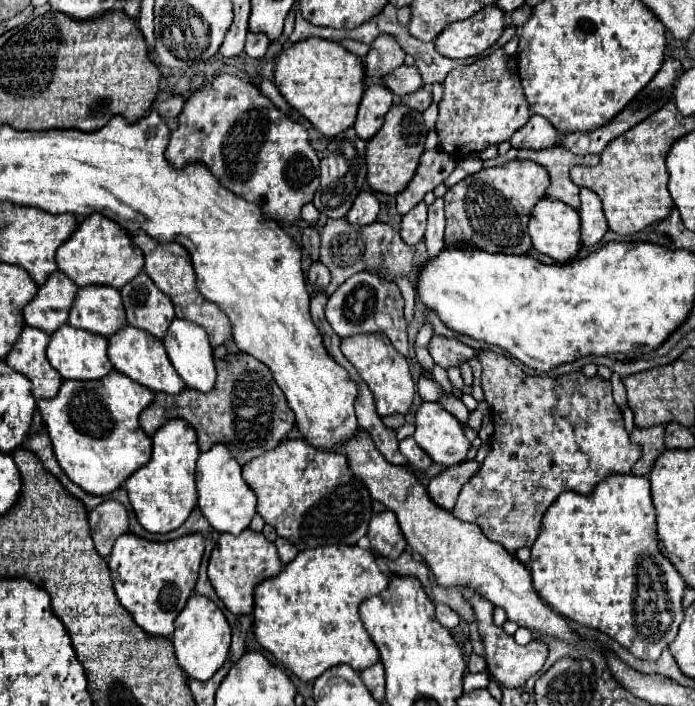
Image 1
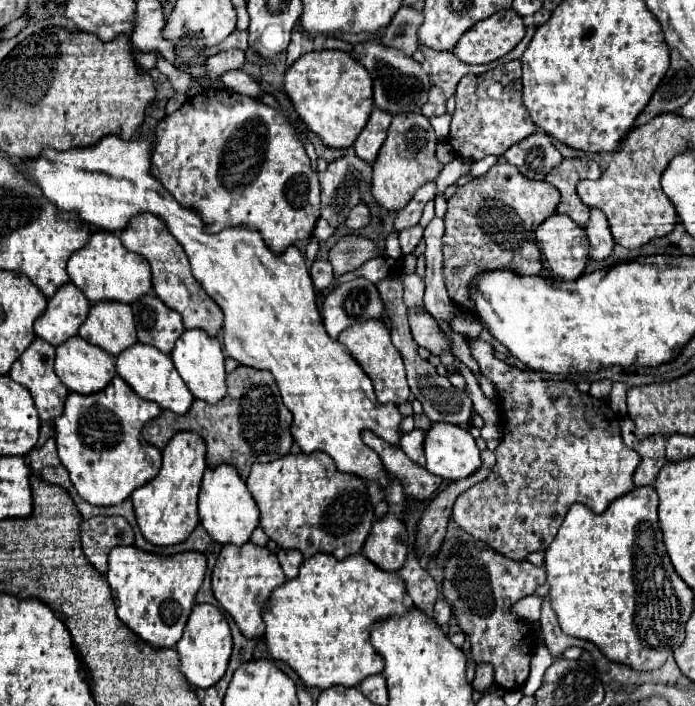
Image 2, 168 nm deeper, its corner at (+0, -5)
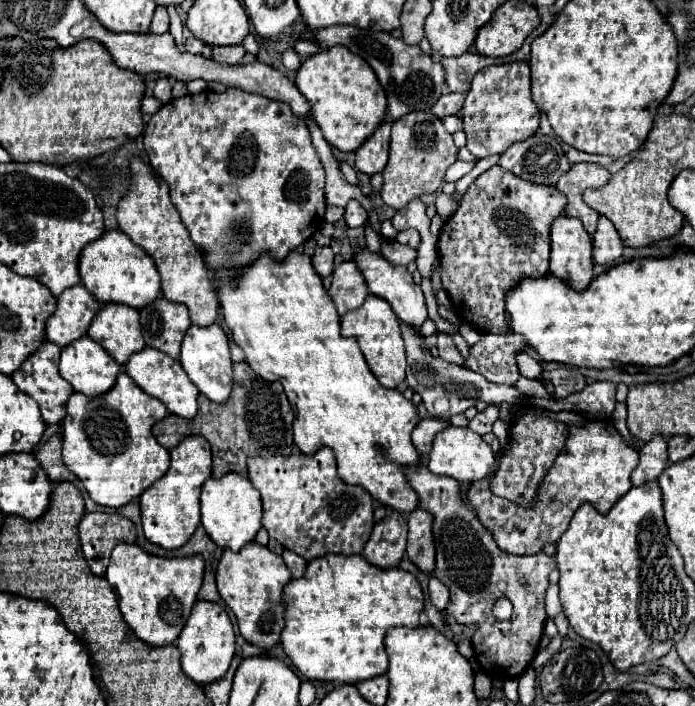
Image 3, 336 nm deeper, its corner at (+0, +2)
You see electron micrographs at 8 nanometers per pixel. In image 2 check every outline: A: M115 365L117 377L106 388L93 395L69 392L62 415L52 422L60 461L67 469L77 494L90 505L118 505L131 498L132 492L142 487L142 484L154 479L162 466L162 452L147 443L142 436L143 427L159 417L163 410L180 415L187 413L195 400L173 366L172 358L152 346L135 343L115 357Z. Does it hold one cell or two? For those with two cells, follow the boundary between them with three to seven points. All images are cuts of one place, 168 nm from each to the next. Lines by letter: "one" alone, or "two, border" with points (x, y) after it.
A: two, border (117, 376), (139, 396), (153, 400), (163, 409)

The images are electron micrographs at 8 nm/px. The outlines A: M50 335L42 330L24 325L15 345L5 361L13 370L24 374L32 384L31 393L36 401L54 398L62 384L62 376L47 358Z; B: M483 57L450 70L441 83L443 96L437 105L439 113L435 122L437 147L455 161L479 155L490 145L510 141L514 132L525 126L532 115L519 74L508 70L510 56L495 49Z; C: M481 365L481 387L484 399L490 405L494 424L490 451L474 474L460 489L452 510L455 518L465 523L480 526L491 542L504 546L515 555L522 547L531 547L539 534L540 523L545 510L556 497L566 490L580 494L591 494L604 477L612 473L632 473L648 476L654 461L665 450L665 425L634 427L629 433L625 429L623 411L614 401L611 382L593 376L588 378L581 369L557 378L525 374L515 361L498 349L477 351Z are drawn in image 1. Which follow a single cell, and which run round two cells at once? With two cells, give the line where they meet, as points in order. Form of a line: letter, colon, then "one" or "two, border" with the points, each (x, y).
A: one
B: one
C: two, border (629, 433), (629, 438), (640, 448), (640, 455), (631, 466), (631, 472)

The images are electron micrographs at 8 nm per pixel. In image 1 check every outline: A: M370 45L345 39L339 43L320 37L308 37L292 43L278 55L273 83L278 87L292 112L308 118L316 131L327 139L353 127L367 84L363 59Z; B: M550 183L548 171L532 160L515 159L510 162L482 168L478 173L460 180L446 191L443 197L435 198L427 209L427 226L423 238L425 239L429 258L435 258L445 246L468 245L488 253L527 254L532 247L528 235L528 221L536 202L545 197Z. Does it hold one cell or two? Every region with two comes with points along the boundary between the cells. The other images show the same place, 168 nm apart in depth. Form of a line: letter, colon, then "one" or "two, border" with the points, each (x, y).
A: two, border (339, 43), (351, 52), (362, 59)
B: two, border (443, 197), (443, 240), (445, 245)

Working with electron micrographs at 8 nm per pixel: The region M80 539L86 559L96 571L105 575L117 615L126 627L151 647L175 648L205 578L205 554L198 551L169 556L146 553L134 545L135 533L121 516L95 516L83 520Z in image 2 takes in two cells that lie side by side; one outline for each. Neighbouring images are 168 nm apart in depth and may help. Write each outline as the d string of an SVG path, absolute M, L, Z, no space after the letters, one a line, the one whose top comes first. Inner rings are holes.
M95 516L82 521L80 539L86 559L96 568L96 571L101 572L101 575L105 575L108 571L110 551L119 546L134 545L135 533L124 517Z
M135 545L112 549L105 577L112 589L118 617L151 647L175 648L195 607L206 564L205 554L198 551L163 556L146 553Z

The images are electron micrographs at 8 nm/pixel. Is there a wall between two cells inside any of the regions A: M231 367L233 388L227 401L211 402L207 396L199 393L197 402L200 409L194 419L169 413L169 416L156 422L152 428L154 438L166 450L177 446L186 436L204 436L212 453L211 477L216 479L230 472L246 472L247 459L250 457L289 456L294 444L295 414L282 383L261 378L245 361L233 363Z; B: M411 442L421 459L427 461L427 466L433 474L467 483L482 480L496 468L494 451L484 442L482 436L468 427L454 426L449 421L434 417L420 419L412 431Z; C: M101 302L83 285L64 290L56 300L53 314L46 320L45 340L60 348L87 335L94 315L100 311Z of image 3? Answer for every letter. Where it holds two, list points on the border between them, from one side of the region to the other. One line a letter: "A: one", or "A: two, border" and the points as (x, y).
A: one
B: two, border (450, 424), (433, 437), (426, 459)
C: one

